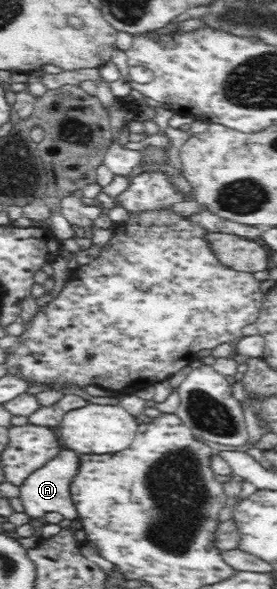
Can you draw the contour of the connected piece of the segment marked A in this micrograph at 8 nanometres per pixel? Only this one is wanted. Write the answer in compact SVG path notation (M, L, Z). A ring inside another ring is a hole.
M62 448L46 465L29 474L20 486L20 500L26 510L25 513L33 519L55 511L62 514L67 520L75 520L77 510L72 500L70 484L78 470L79 454L72 449Z

